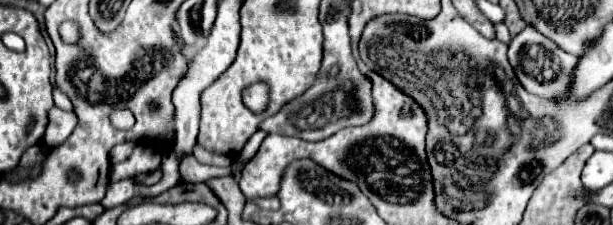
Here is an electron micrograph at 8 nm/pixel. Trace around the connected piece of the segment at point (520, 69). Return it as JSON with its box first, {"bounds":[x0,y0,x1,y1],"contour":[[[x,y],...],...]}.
{"bounds":[507,26,577,98],"contour":[[[527,26],[523,32],[519,32],[513,38],[507,56],[519,82],[527,92],[541,98],[561,98],[569,94],[573,86],[573,70],[577,66],[577,56],[563,52],[557,44],[553,44],[549,38],[539,34],[535,28]]]}

